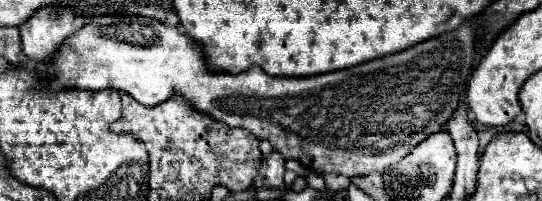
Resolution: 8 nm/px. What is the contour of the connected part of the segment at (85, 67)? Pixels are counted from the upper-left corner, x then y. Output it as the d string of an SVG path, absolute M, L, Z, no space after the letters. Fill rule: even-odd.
M95 16L75 36L67 36L55 54L39 64L39 72L47 90L105 90L115 88L129 94L143 106L157 106L163 100L179 94L195 110L225 122L231 128L245 128L259 140L269 140L273 150L285 158L299 160L305 168L319 174L341 174L347 178L383 172L397 164L433 132L445 130L451 114L457 109L461 94L465 94L471 66L475 62L477 18L463 22L455 32L421 42L403 52L377 58L353 68L327 72L309 78L275 78L265 74L259 66L251 66L237 76L213 74L205 68L203 52L187 34L175 26L145 16Z

